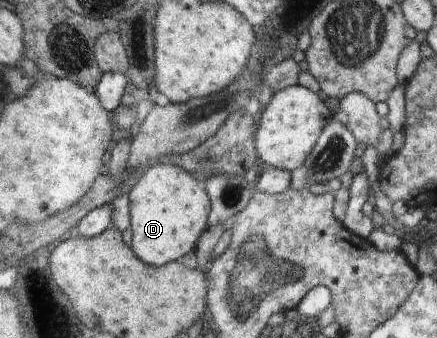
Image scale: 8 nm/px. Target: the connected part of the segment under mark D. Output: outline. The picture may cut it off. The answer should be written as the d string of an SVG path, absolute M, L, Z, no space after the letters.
M165 160L143 172L128 193L132 249L146 265L160 267L186 255L204 229L210 213L210 199L195 177Z

